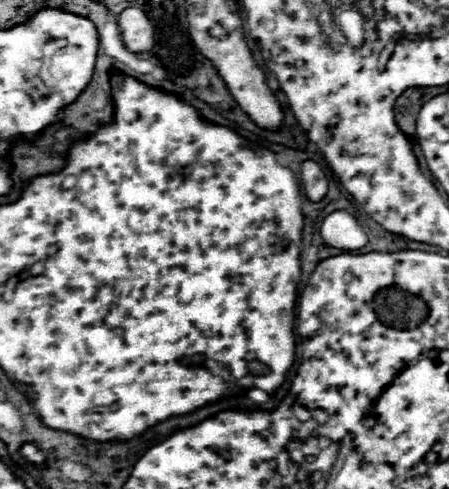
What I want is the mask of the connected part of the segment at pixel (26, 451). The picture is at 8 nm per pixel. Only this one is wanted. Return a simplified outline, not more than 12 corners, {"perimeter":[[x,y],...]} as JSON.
{"perimeter":[[23,444],[21,454],[33,464],[45,462],[33,444]]}

